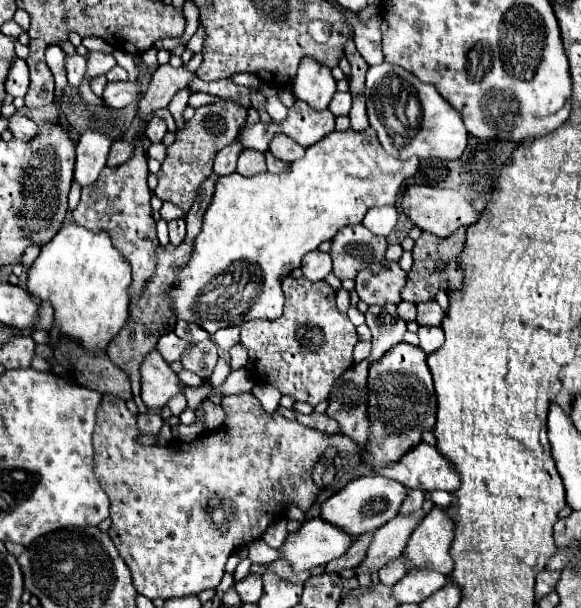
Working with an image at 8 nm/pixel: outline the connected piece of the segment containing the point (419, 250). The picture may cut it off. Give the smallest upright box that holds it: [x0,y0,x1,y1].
[403,227,465,303]

